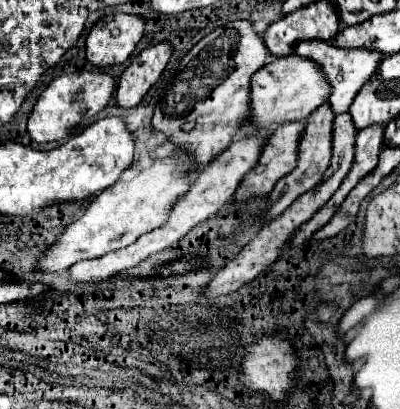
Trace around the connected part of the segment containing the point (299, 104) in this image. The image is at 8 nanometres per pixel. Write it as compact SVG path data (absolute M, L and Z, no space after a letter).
M296 53L278 57L264 65L264 69L260 69L256 77L252 77L252 109L256 109L256 117L252 117L252 121L258 123L256 131L270 129L272 125L288 121L304 121L312 115L312 111L328 101L332 85L320 71L322 67L316 61L300 57Z

